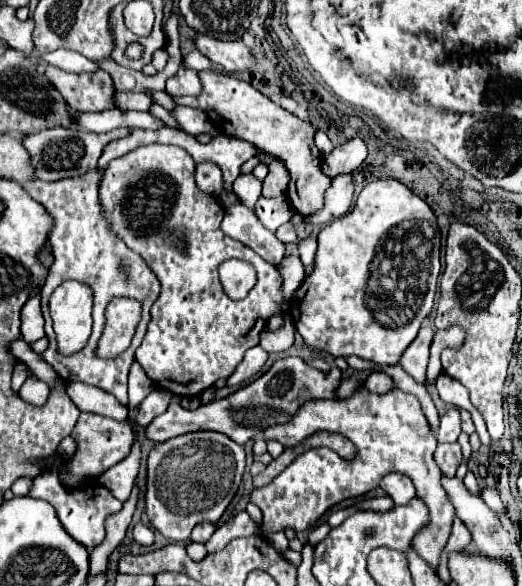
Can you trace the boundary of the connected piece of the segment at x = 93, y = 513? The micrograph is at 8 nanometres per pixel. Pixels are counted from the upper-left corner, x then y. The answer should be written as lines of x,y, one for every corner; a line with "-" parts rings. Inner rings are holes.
46,470
42,472
40,476
34,478
34,486
30,490
30,496
32,498
42,498
46,500
48,504
54,506
64,530
74,538
78,540
80,544
84,544
88,550
96,548
104,536
106,536
106,518
120,512
122,510
122,502
116,500
106,488
102,488
100,484
96,482
86,482
88,486
86,488
78,488
78,490
68,490
60,484
58,480
58,472
54,470

